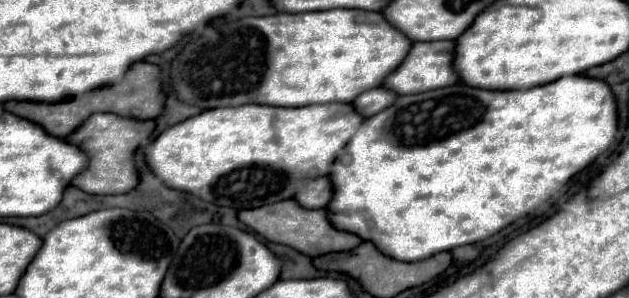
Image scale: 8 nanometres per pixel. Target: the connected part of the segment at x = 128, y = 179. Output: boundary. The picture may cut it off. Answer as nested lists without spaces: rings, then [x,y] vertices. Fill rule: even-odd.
[[[93,114],[89,116],[83,126],[79,126],[75,132],[71,132],[65,140],[69,144],[79,146],[87,158],[89,164],[83,172],[79,172],[73,178],[73,186],[87,192],[87,194],[125,194],[137,186],[137,172],[133,164],[133,152],[137,148],[137,142],[151,136],[155,128],[155,120],[133,120],[133,118],[121,118],[117,114]]]

